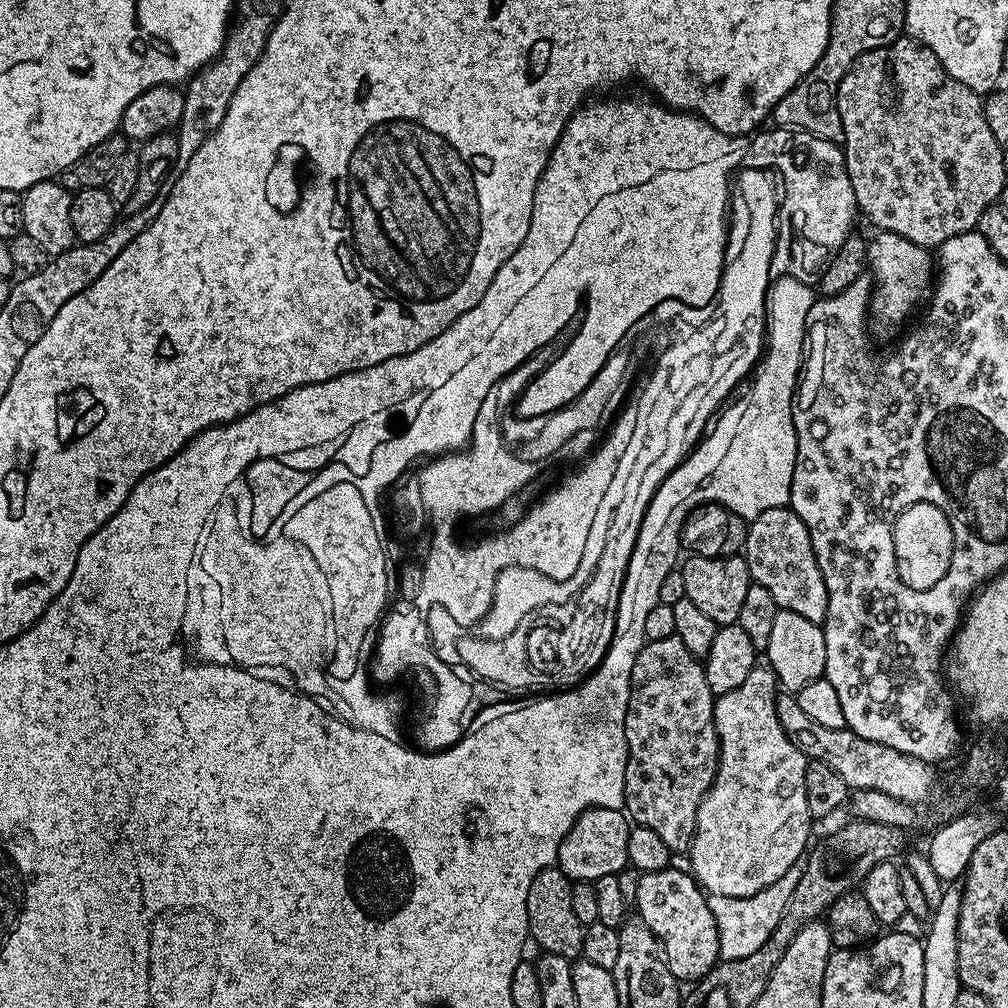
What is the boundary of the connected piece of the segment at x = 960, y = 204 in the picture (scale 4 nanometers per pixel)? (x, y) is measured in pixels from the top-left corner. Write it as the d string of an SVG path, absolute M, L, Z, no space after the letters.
M901 38L890 42L881 48L875 48L869 52L864 52L857 58L852 67L845 72L842 82L836 91L836 114L842 122L844 139L842 147L844 149L844 171L848 173L850 182L854 186L854 198L856 207L873 224L873 229L881 232L893 232L910 242L920 244L929 250L939 249L946 238L954 238L954 234L971 232L976 227L978 218L987 208L993 207L1000 196L1000 191L1004 188L1004 152L1005 149L994 138L990 126L986 126L986 114L984 113L984 100L981 93L970 90L970 86L962 86L946 69L938 58L924 44L918 43L911 38Z

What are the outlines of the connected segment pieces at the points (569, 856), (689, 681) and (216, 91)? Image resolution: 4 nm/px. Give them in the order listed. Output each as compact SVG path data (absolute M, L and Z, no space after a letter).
M587 808L562 838L556 864L573 882L594 882L603 876L615 876L629 867L626 854L630 820L619 808Z
M672 635L668 638L647 641L645 643L644 649L641 650L634 662L634 670L630 678L628 709L626 710L626 718L624 719L624 733L626 734L626 746L628 747L626 782L624 783L624 808L626 809L627 815L639 827L654 830L654 834L658 834L658 838L662 838L662 842L666 842L666 846L674 854L680 854L680 852L687 853L691 849L694 830L696 829L696 819L698 818L698 806L704 800L705 794L710 790L712 779L716 777L716 765L720 763L720 739L716 733L716 723L714 722L715 705L716 702L712 691L706 682L704 665L698 657L690 654L690 650L686 650L682 638Z
M246 22L246 26L233 27L224 37L224 49L215 61L199 74L187 81L184 92L184 109L182 118L175 133L178 142L178 161L187 162L194 158L198 146L210 138L222 126L222 118L226 118L226 110L230 110L230 102L242 86L242 78L254 70L254 66L264 57L264 47L268 41L263 37L263 22Z

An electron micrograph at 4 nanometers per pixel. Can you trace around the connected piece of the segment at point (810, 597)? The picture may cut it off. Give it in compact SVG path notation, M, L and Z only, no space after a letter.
M791 507L775 508L758 514L758 518L748 525L748 537L742 555L748 562L749 577L774 594L777 609L802 614L802 618L810 618L810 622L823 625L828 605L826 582L816 561L810 534L802 518L798 518Z

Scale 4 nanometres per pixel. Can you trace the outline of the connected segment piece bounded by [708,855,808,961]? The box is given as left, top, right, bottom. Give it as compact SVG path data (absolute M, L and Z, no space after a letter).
M807 855L800 856L798 861L786 870L782 878L772 882L765 890L748 896L714 895L708 896L708 905L714 914L715 925L718 926L719 954L721 961L744 959L761 948L778 922L784 917L786 905L806 870Z

